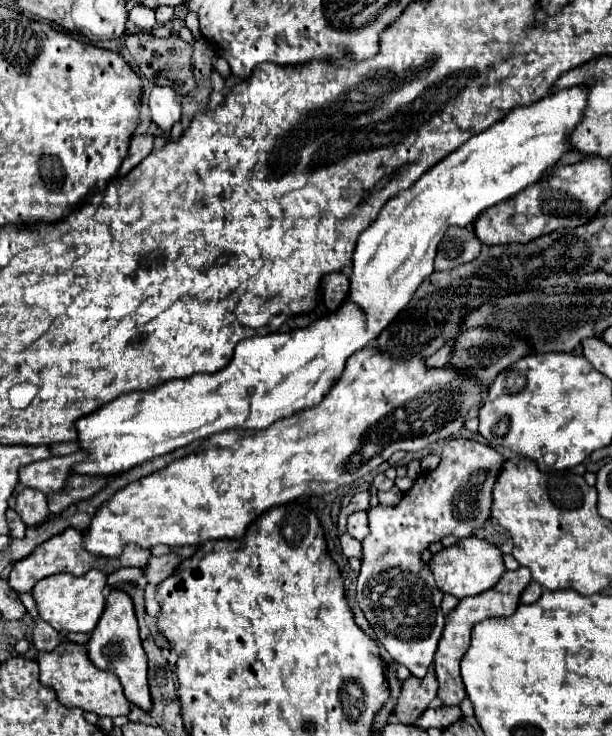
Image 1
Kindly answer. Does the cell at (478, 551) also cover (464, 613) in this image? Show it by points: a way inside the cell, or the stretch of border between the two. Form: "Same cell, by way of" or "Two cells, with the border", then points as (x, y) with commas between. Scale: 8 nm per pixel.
Two cells, with the border (459, 600), (490, 590), (501, 580), (506, 571)

